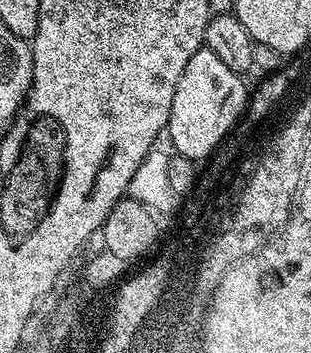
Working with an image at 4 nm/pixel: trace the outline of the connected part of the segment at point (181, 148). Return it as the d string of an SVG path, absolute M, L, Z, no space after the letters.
M206 47L198 49L193 59L189 59L181 83L177 83L177 95L173 95L173 107L165 130L166 136L171 136L171 145L178 156L198 163L202 157L202 161L210 158L227 140L248 106L249 89L243 86L243 80Z

